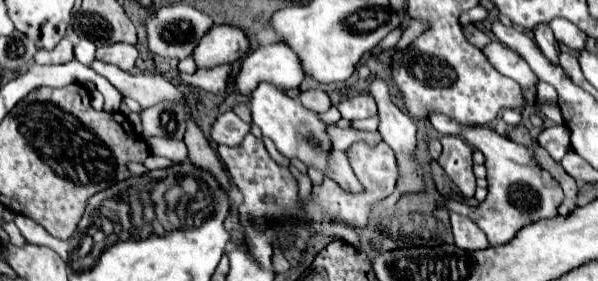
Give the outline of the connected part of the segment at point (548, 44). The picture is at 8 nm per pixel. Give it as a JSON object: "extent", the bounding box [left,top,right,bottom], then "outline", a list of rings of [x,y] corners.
{"extent":[531,24,557,62],"outline":[[[537,24],[531,32],[533,32],[533,38],[535,38],[537,46],[541,48],[541,52],[543,52],[551,62],[557,62],[555,38],[553,38],[553,32],[551,32],[549,24]]]}

